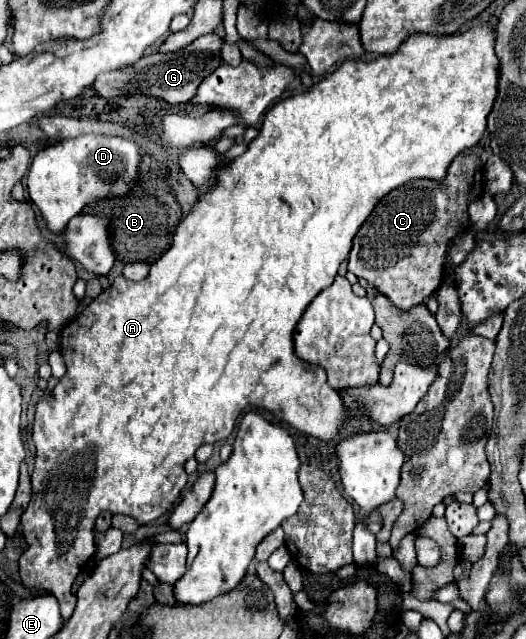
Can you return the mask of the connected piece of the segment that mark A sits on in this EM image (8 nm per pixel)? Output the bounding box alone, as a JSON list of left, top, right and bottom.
[20,22,500,606]

